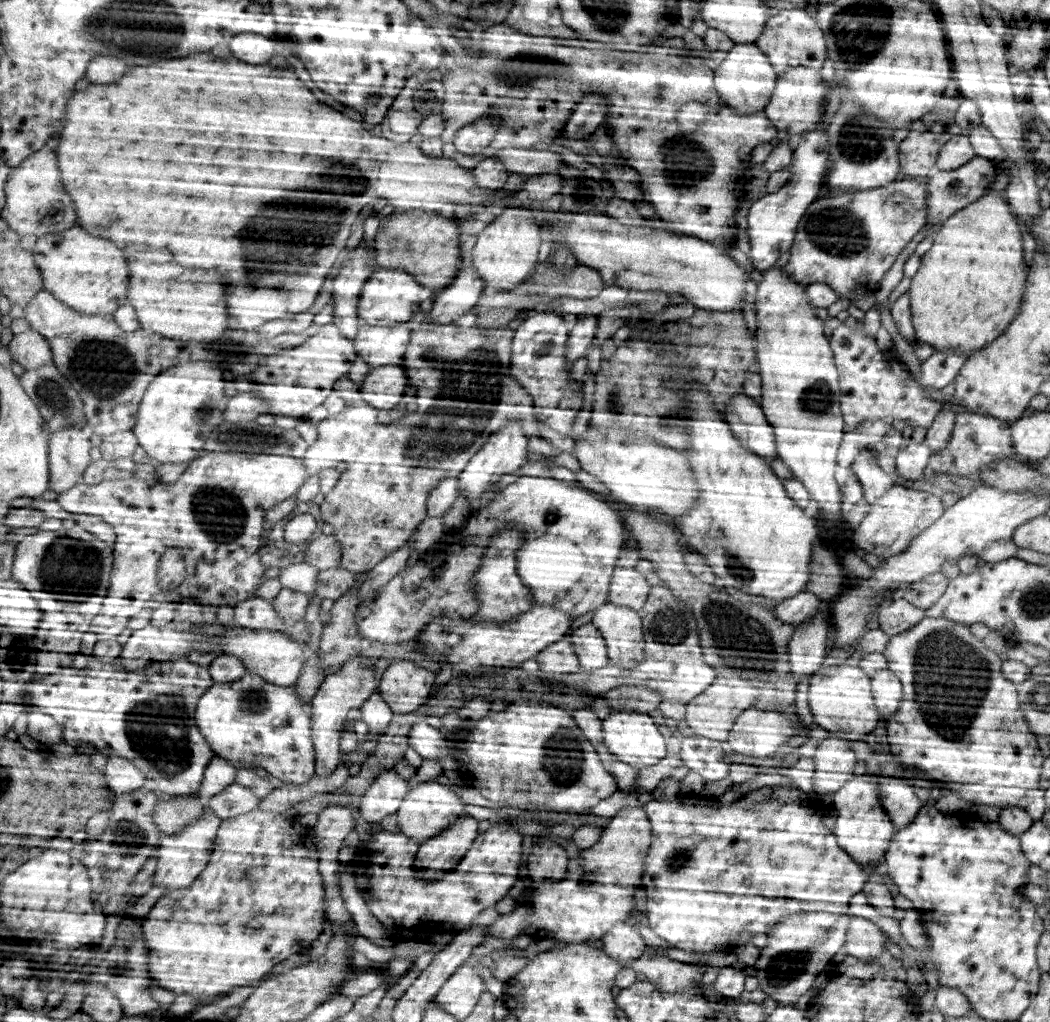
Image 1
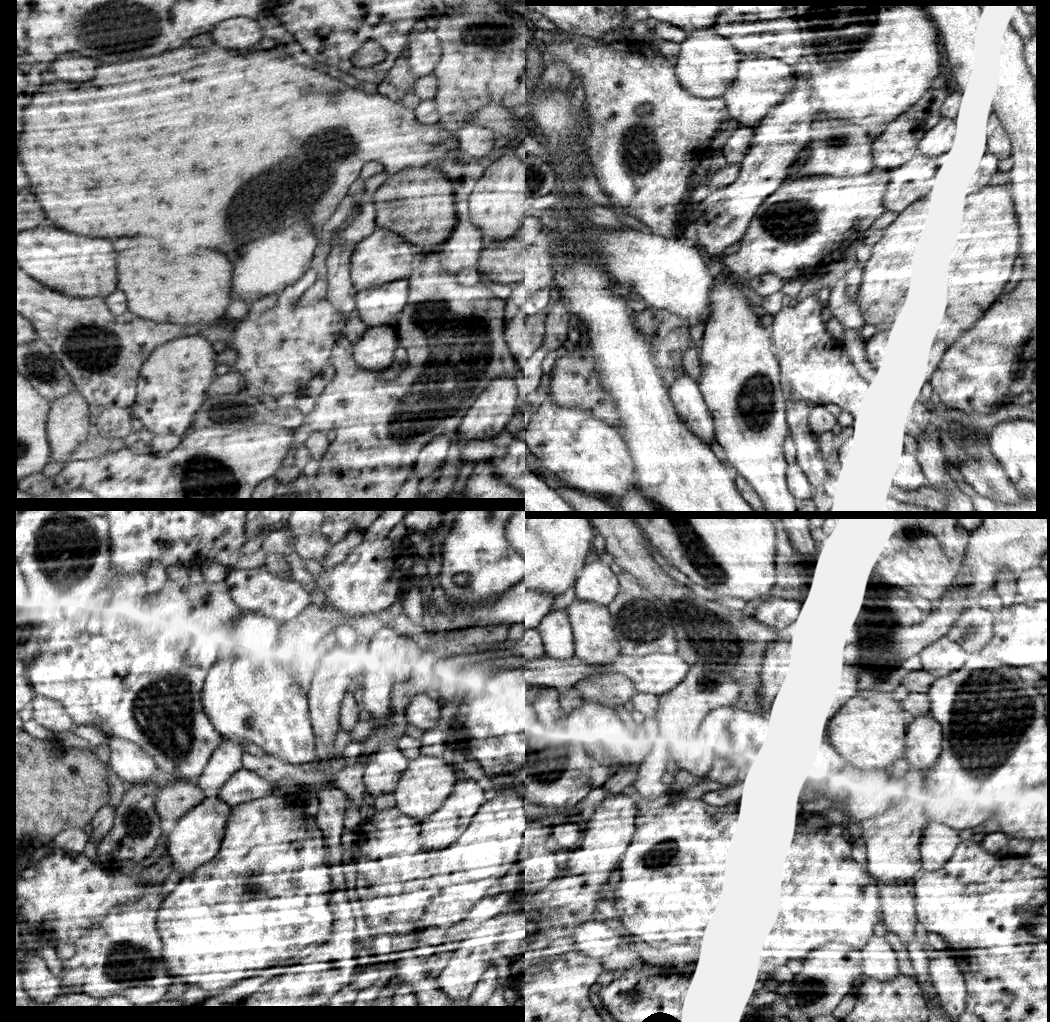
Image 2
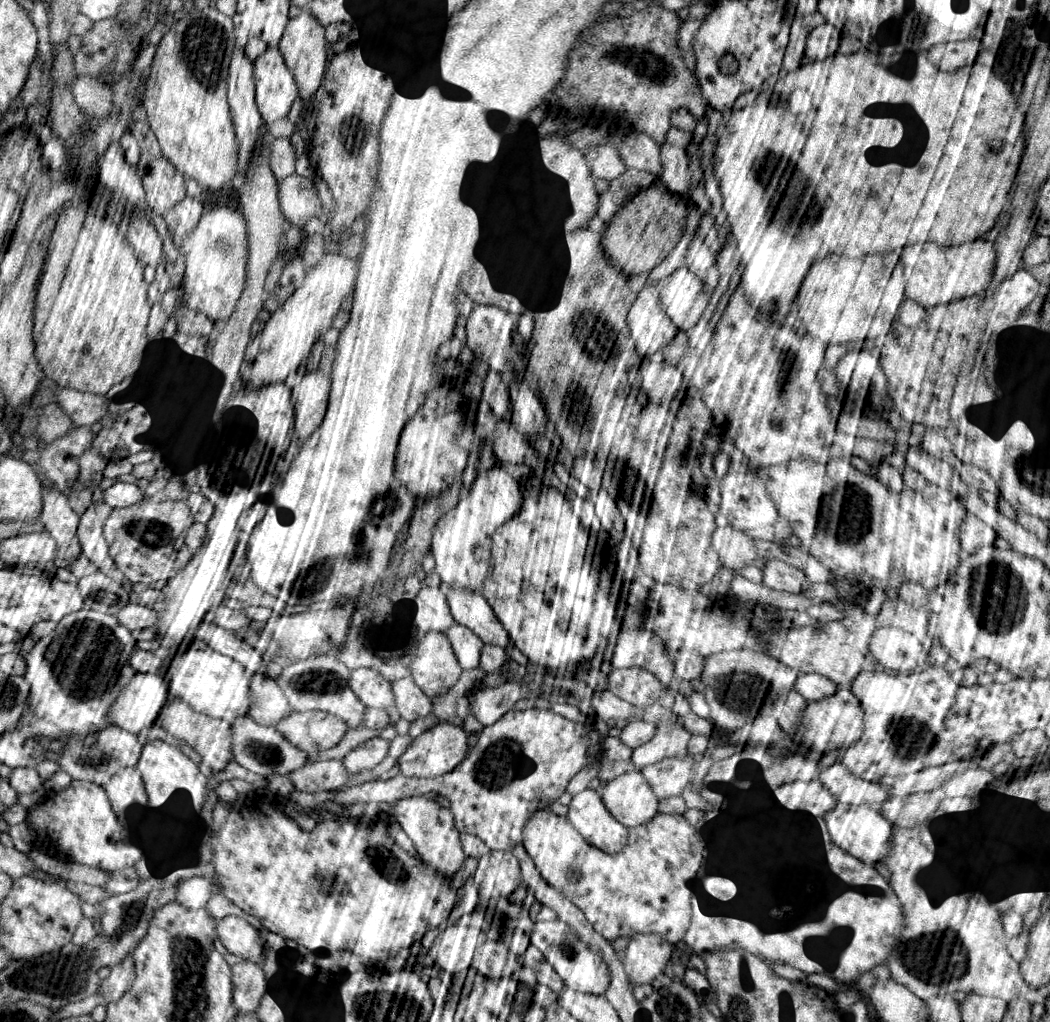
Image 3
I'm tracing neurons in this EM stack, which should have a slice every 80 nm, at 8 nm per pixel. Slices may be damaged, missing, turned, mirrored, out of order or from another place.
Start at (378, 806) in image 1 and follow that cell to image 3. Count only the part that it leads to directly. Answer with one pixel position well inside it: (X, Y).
(666, 778)

